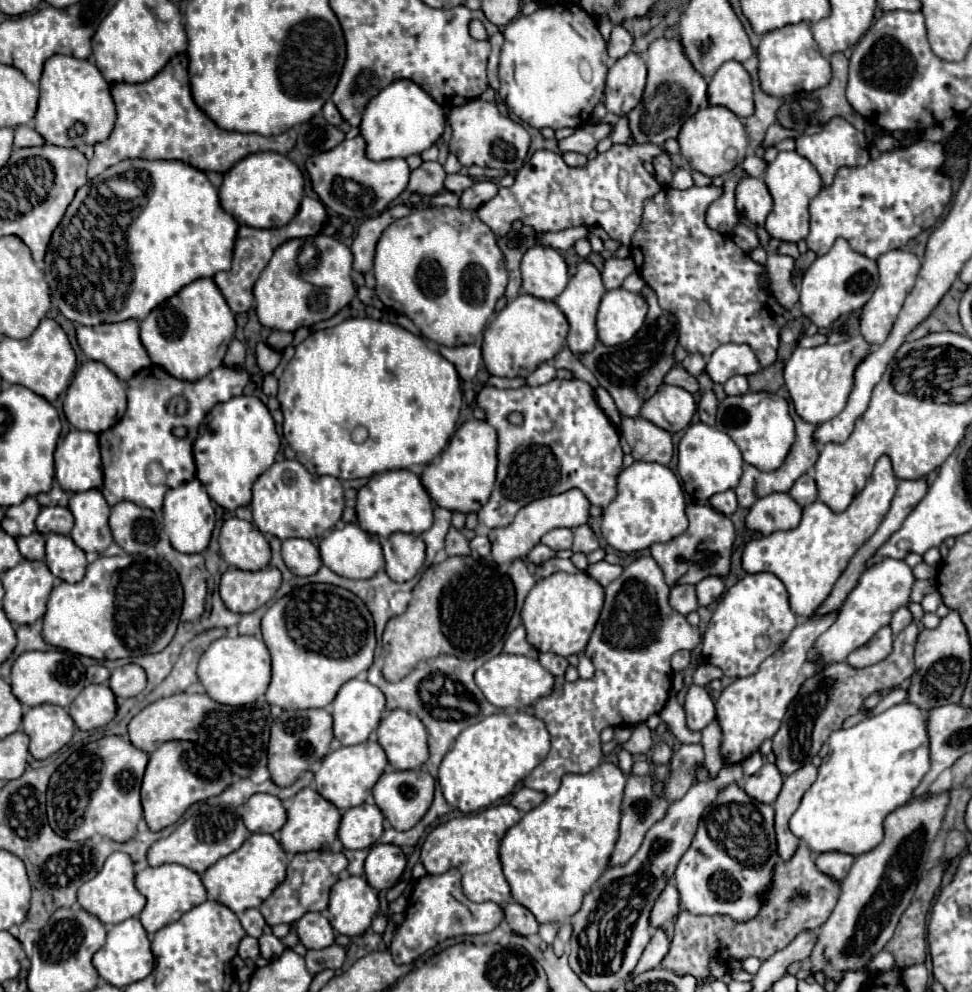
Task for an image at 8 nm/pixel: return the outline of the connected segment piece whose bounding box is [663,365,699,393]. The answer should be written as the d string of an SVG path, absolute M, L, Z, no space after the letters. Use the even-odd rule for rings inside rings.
M675 365L669 373L667 373L667 377L663 379L667 385L677 385L677 387L683 387L683 389L687 389L689 393L695 393L697 389L699 389L699 383L697 383L697 379L695 377L691 377L681 365Z

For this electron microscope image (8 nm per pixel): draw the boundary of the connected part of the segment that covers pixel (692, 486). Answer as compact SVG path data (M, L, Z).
M691 423L685 435L679 441L679 463L677 471L683 481L683 489L699 501L707 501L715 493L723 493L735 489L743 469L743 457L739 447L731 441L731 437L717 427L705 423Z

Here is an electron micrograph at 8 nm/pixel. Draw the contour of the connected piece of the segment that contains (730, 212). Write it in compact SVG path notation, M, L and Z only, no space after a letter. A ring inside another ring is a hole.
M735 167L731 177L723 183L723 195L711 203L707 209L707 225L711 229L719 229L719 233L731 233L739 225L739 215L735 209L735 187L747 173L741 167Z

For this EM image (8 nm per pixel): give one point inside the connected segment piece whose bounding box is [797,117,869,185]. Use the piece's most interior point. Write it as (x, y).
(839, 143)

